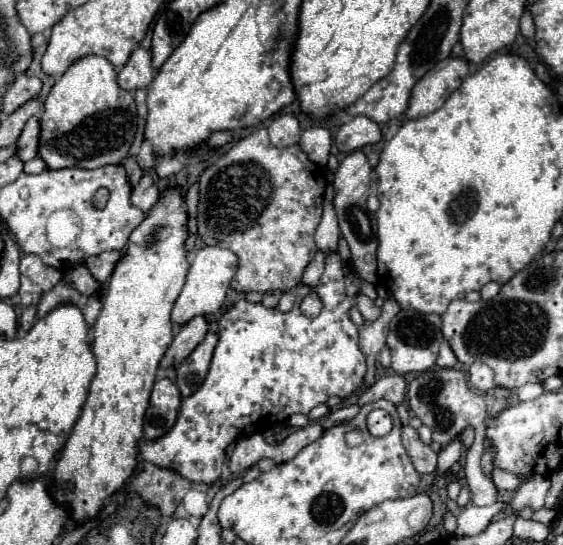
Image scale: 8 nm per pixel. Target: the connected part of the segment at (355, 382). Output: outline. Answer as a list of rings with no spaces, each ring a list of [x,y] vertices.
[[[338,251],[326,255],[326,267],[318,281],[318,295],[322,297],[324,309],[318,317],[308,319],[300,313],[300,301],[308,293],[308,285],[300,283],[294,289],[296,301],[292,311],[282,313],[278,309],[268,309],[260,303],[250,303],[240,299],[228,309],[218,321],[218,345],[208,369],[208,375],[200,389],[190,397],[182,399],[180,417],[176,425],[160,437],[160,441],[140,441],[142,459],[154,463],[162,469],[172,469],[184,479],[194,483],[212,485],[222,473],[226,461],[226,447],[238,439],[244,439],[252,433],[264,433],[276,423],[286,421],[294,413],[310,413],[316,405],[326,403],[332,395],[348,397],[352,395],[366,375],[366,359],[358,347],[358,327],[350,319],[350,309],[356,305],[362,279],[356,271],[346,265]]]

